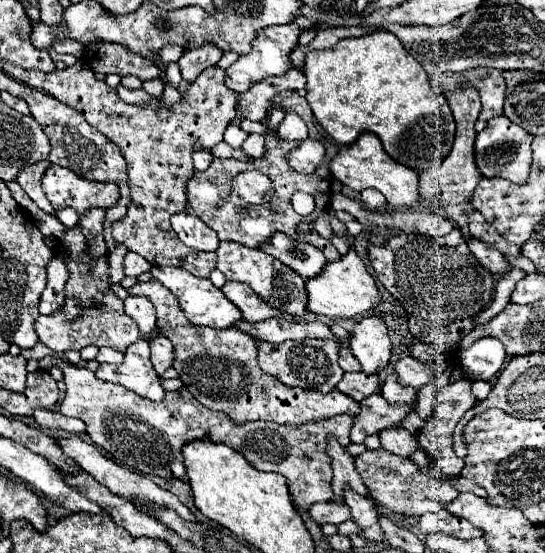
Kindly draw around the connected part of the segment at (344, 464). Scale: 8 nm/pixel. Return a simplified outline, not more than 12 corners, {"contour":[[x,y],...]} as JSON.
{"contour":[[335,439],[333,459],[333,503],[345,499],[345,487],[369,497],[353,457]]}

